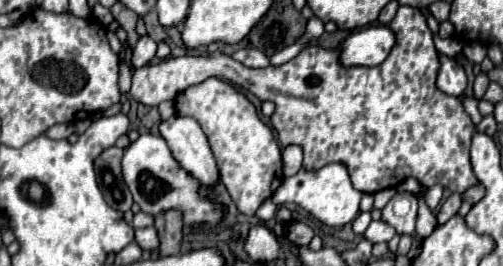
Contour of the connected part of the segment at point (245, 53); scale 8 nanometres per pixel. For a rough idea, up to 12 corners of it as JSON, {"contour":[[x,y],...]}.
{"contour":[[241,48],[233,58],[249,68],[267,68],[269,58],[257,48]]}

